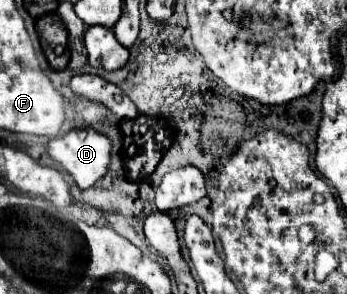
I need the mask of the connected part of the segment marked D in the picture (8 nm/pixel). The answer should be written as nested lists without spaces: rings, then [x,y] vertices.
[[[93,128],[71,130],[69,134],[51,140],[47,154],[73,176],[81,190],[85,190],[107,174],[111,140]]]

